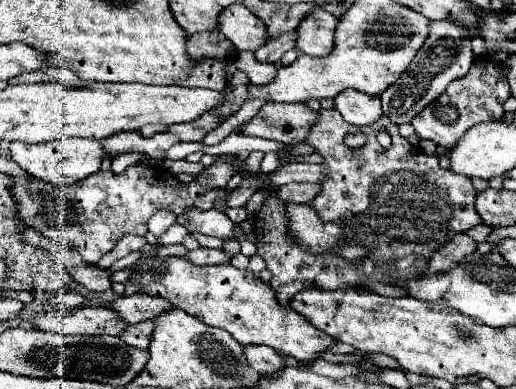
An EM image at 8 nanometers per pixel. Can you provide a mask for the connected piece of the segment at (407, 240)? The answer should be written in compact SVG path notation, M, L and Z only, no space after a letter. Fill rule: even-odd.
M319 110L319 118L313 124L313 128L309 130L305 144L311 144L315 148L315 152L321 154L323 166L327 170L325 180L319 182L321 192L313 198L311 206L317 210L317 216L323 222L343 222L343 234L345 234L343 240L349 244L363 246L365 250L369 250L369 256L365 256L363 260L357 260L357 262L347 262L335 250L329 250L329 252L325 250L321 254L307 252L301 244L297 244L297 238L289 230L287 206L277 194L279 186L269 184L269 194L267 194L259 214L255 216L255 236L257 236L257 254L267 262L267 270L271 270L271 274L273 274L271 288L281 306L287 306L289 300L293 298L293 294L297 290L305 290L305 288L323 288L323 290L339 290L345 286L357 288L363 284L363 278L371 278L381 284L395 284L399 278L405 280L405 278L423 274L423 272L427 272L429 254L433 254L433 250L437 250L437 246L441 246L441 242L447 242L455 234L481 224L481 218L477 218L477 212L473 210L473 198L475 198L477 190L473 188L471 180L461 174L449 174L449 170L443 170L439 166L437 156L429 156L423 150L411 146L409 140L397 132L397 124L393 124L385 114L371 126L357 128L357 126L349 126L337 110ZM381 128L385 128L393 138L393 146L389 150L381 148L379 142L375 140L375 134ZM357 132L365 134L367 144L361 148L349 148L345 144L345 138L349 134L357 134Z

